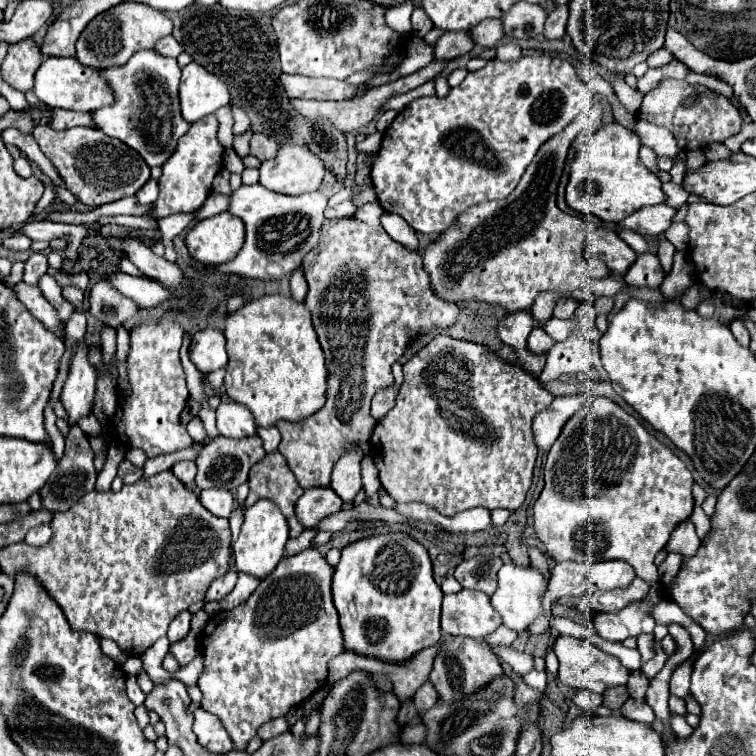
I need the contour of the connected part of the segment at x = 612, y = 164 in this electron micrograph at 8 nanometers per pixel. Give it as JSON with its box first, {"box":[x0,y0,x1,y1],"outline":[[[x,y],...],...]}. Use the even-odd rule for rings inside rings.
{"box":[566,122,664,224],"outline":[[[618,122],[602,126],[582,144],[570,166],[566,204],[583,215],[618,224],[642,206],[664,202],[662,182],[642,164],[638,150],[640,140],[632,130]]]}

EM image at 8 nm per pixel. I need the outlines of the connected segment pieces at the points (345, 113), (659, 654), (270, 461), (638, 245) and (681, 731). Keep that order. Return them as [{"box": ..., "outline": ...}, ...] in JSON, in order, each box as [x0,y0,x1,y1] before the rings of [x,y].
[{"box":[290,60,448,134],"outline":[[[432,60],[428,66],[424,66],[424,68],[416,70],[416,72],[412,72],[412,74],[408,74],[408,76],[400,76],[400,78],[398,78],[398,80],[394,80],[394,82],[388,82],[388,84],[376,86],[376,88],[368,90],[368,94],[366,94],[366,96],[362,96],[362,98],[354,98],[354,100],[342,100],[342,102],[320,102],[320,100],[302,100],[302,98],[292,98],[292,100],[290,100],[290,104],[292,104],[292,108],[294,108],[300,116],[304,116],[304,118],[308,118],[308,120],[314,120],[314,118],[326,118],[326,120],[330,120],[330,124],[332,124],[336,130],[340,130],[340,132],[344,132],[344,134],[356,134],[356,132],[358,132],[358,128],[366,126],[366,124],[368,124],[376,114],[378,114],[378,108],[380,108],[388,98],[398,96],[398,94],[406,94],[406,92],[410,92],[412,88],[416,88],[416,86],[420,86],[420,84],[424,84],[424,82],[432,80],[432,78],[434,78],[436,74],[440,74],[446,66],[448,66],[448,60]]]},{"box":[642,642,666,680],"outline":[[[656,642],[656,658],[654,658],[654,660],[650,660],[648,664],[644,664],[644,666],[642,666],[644,676],[646,676],[648,680],[652,680],[652,678],[654,678],[654,676],[662,670],[664,662],[666,662],[666,654],[662,652],[662,646]]]},{"box":[246,452,304,538],"outline":[[[280,452],[266,454],[260,464],[254,464],[250,470],[250,494],[246,498],[246,506],[252,506],[260,498],[270,498],[280,504],[284,516],[290,522],[290,536],[296,538],[304,526],[294,518],[294,504],[302,496],[302,488],[298,486],[292,470],[288,468],[284,456]]]},{"box":[618,228,648,254],"outline":[[[622,228],[622,230],[618,230],[618,234],[620,234],[620,238],[622,238],[626,244],[634,246],[638,254],[640,254],[640,252],[644,252],[644,250],[648,248],[648,246],[646,246],[646,242],[644,242],[644,238],[642,238],[638,232],[634,232],[634,230],[626,230],[626,228]]]},{"box":[670,714,692,738],"outline":[[[670,714],[670,726],[680,738],[688,738],[688,734],[692,734],[692,726],[686,722],[686,716]]]}]

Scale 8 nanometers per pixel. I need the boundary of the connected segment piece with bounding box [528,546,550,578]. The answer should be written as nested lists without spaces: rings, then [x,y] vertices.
[[[530,546],[530,566],[538,568],[546,578],[550,578],[550,572],[548,572],[548,566],[546,566],[546,556],[544,552],[538,548],[538,546]]]

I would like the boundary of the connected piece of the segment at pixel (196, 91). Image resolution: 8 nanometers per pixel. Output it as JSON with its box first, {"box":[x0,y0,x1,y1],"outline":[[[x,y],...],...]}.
{"box":[180,62,230,124],"outline":[[[190,62],[182,68],[180,80],[180,104],[182,116],[194,124],[196,120],[212,114],[216,108],[230,102],[230,92],[226,84],[204,66]]]}

